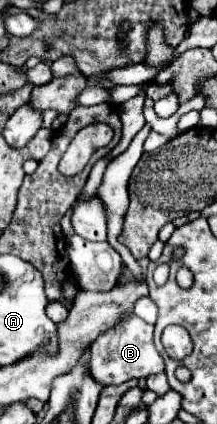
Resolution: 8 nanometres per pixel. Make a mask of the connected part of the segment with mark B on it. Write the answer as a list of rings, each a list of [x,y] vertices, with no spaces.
[[[129,316],[127,320],[123,320],[115,328],[101,334],[91,344],[89,370],[91,370],[91,376],[103,386],[123,384],[127,380],[141,380],[151,374],[163,372],[163,368],[165,368],[163,358],[153,344],[153,326],[137,316]]]

